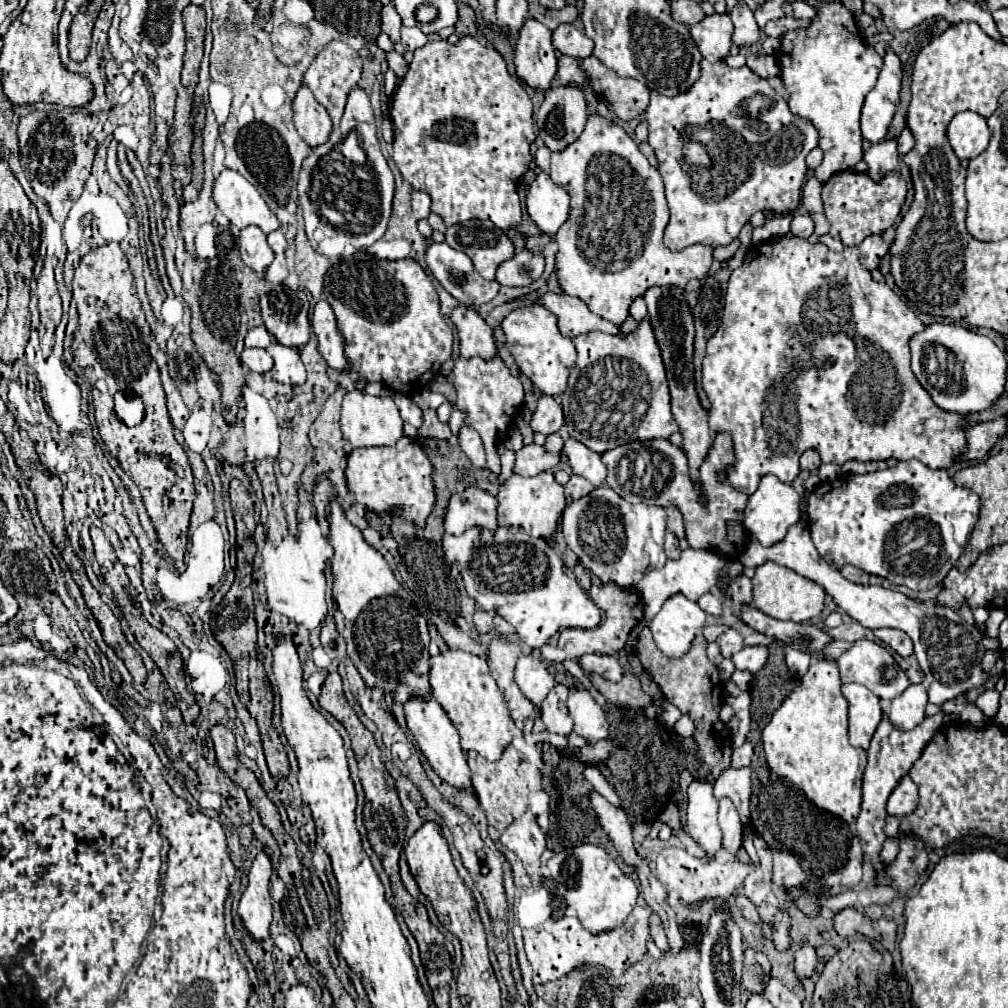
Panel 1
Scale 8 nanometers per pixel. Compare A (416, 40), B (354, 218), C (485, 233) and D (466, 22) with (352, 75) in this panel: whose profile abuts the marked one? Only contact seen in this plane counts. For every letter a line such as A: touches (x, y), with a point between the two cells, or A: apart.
A: apart
B: touches (345, 106)
C: apart
D: apart

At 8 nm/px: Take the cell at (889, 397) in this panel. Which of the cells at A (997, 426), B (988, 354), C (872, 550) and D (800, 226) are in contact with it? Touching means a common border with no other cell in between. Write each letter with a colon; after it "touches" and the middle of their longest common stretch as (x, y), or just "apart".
A: touches (965, 443)
B: touches (919, 381)
C: touches (923, 463)
D: touches (798, 236)

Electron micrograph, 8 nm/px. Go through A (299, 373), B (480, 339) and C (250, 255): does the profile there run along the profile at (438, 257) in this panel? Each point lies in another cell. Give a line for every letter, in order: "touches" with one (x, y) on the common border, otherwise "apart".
A: apart
B: touches (466, 304)
C: apart

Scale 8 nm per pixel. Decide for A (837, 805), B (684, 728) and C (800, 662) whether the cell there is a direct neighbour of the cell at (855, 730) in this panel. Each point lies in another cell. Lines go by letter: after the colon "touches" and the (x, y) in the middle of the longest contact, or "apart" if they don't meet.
A: touches (848, 721)
B: apart
C: apart

